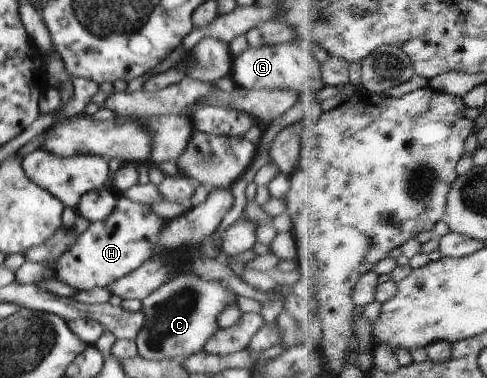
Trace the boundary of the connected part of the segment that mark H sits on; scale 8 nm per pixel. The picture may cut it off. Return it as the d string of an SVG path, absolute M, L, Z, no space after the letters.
M119 194L116 206L108 218L102 222L92 222L86 232L78 236L72 248L60 256L60 262L55 268L57 280L78 291L110 286L155 256L154 244L158 242L158 236L166 223L151 207Z

